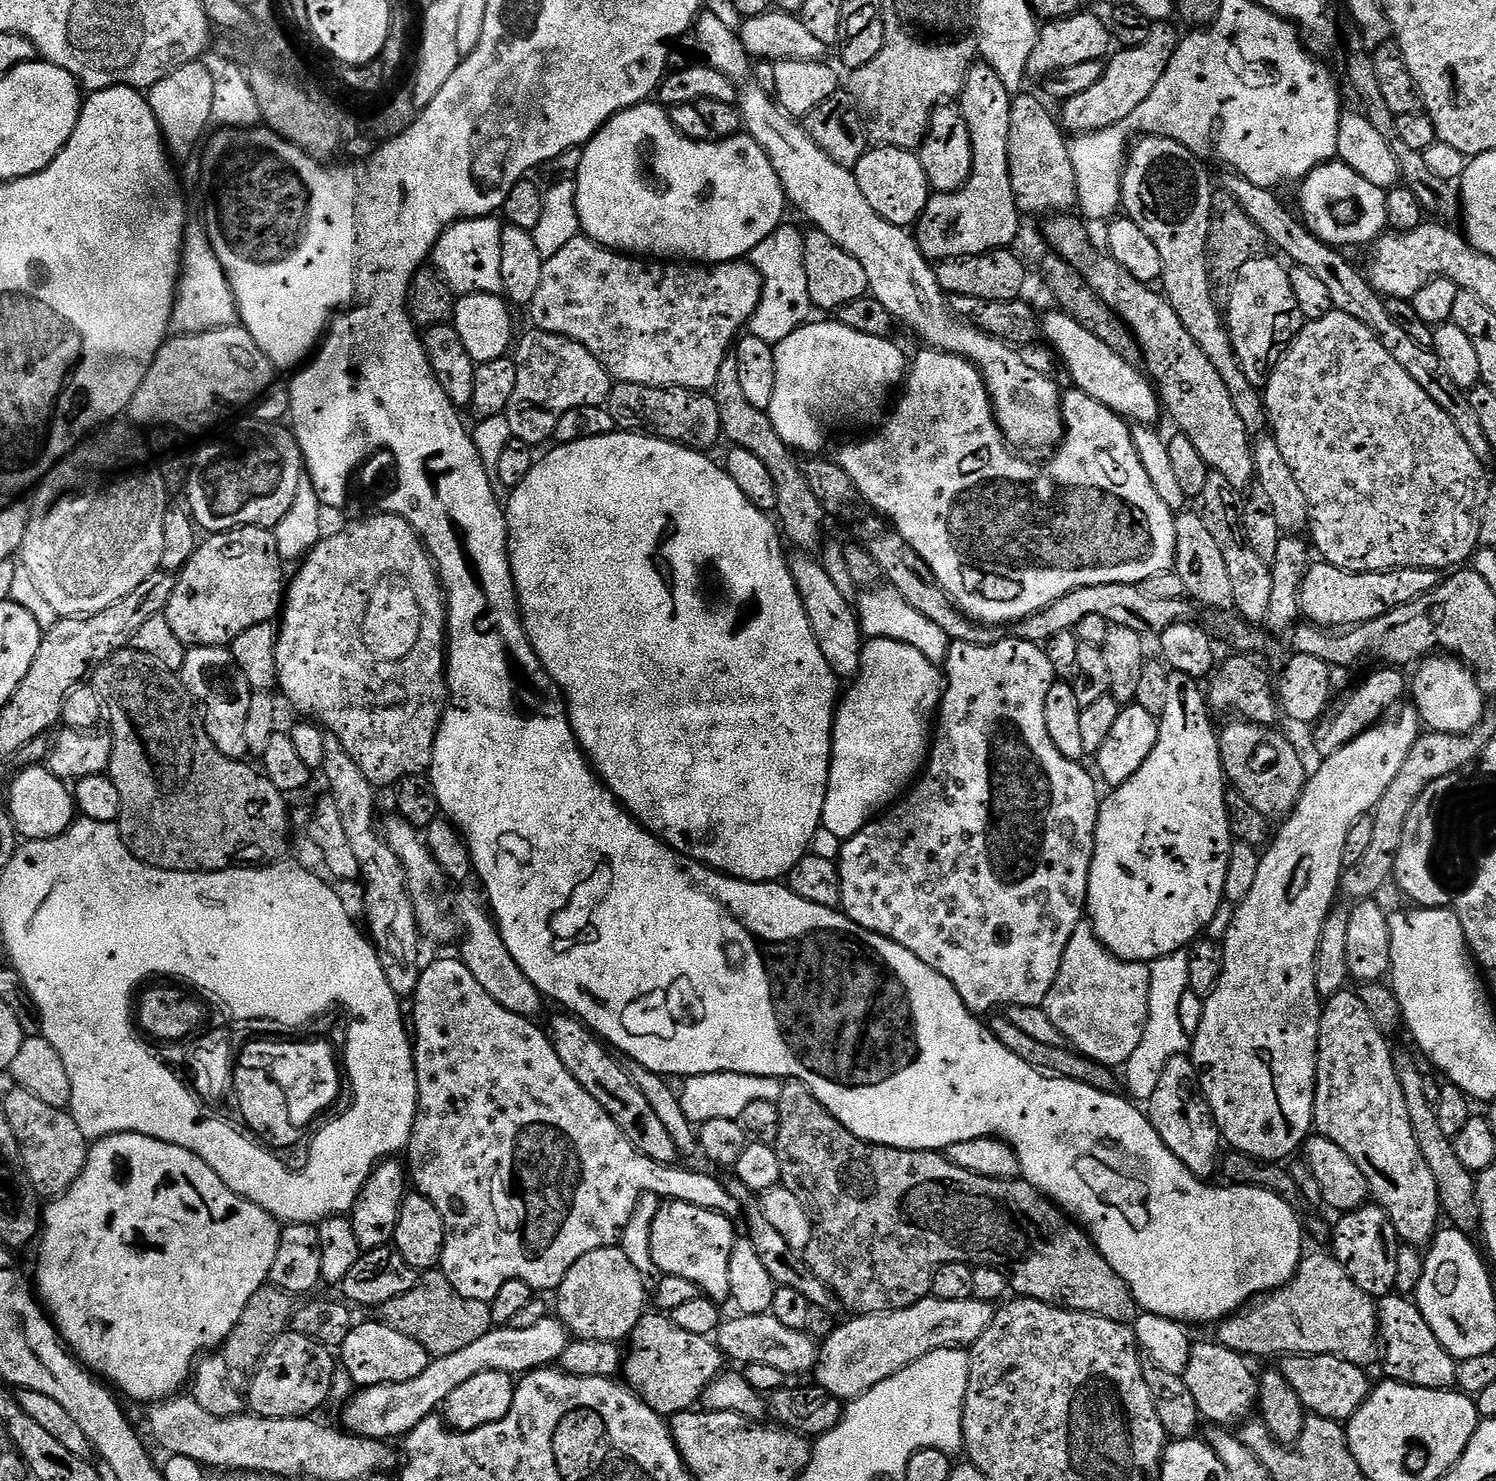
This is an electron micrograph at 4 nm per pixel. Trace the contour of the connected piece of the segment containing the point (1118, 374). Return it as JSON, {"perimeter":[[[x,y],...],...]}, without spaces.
{"perimeter":[[[1063,310],[1055,311],[1045,316],[1043,313],[1042,336],[1056,347],[1061,362],[1068,367],[1076,383],[1073,385],[1133,425],[1159,425],[1162,405],[1151,379],[1139,367],[1136,369],[1137,365],[1133,361],[1122,358],[1122,354],[1114,354],[1114,350],[1110,350],[1102,338],[1094,338],[1094,334],[1090,334],[1090,330],[1086,330],[1086,326],[1079,324],[1073,316]]]}

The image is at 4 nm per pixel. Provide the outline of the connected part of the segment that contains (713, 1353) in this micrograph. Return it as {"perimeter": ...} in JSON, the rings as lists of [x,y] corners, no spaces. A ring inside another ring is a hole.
{"perimeter":[[[645,1314],[630,1337],[632,1349],[622,1360],[622,1380],[650,1410],[671,1418],[679,1412],[695,1409],[704,1391],[726,1368],[726,1357],[715,1339],[702,1334],[689,1334],[667,1315]]]}

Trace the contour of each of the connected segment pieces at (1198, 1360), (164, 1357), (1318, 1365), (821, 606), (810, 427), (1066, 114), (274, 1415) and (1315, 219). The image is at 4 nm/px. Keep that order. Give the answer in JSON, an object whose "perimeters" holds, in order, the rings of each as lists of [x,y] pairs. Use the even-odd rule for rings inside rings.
{"perimeters":[[[[1209,1338],[1201,1344],[1200,1341],[1193,1343],[1190,1362],[1186,1362],[1183,1377],[1198,1406],[1201,1421],[1231,1429],[1233,1426],[1243,1425],[1257,1411],[1260,1381],[1248,1364],[1251,1364],[1249,1357],[1222,1346],[1215,1339]]],[[[133,1132],[103,1136],[101,1140],[95,1141],[88,1149],[86,1166],[80,1177],[49,1204],[52,1205],[45,1210],[42,1219],[44,1245],[36,1260],[35,1291],[55,1324],[60,1339],[71,1349],[76,1359],[109,1385],[116,1384],[115,1391],[121,1397],[124,1395],[132,1400],[141,1400],[147,1406],[175,1397],[183,1389],[180,1387],[189,1383],[198,1357],[223,1345],[230,1330],[234,1330],[238,1318],[242,1318],[246,1302],[250,1302],[250,1298],[254,1298],[254,1294],[258,1294],[258,1290],[269,1283],[270,1266],[274,1266],[274,1257],[278,1254],[281,1221],[262,1210],[262,1206],[254,1206],[254,1202],[234,1194],[234,1190],[230,1190],[230,1186],[226,1186],[226,1182],[222,1182],[222,1178],[218,1178],[218,1174],[214,1174],[214,1170],[210,1170],[202,1158],[198,1158],[198,1154],[182,1150],[182,1146],[158,1142]]],[[[1288,1354],[1283,1357],[1282,1371],[1290,1386],[1301,1399],[1302,1406],[1314,1416],[1346,1422],[1356,1413],[1358,1406],[1366,1402],[1370,1391],[1368,1376],[1363,1367],[1354,1362],[1346,1362],[1337,1356],[1298,1356]]],[[[796,554],[792,556],[792,577],[798,586],[798,592],[802,602],[806,606],[806,614],[810,618],[810,626],[814,630],[814,638],[818,638],[818,647],[830,662],[830,670],[841,681],[848,682],[860,675],[860,663],[862,662],[862,650],[866,643],[860,630],[860,617],[857,609],[842,593],[834,587],[834,581],[830,574],[826,574],[824,565],[812,554]]],[[[824,318],[821,324],[809,322],[802,325],[798,330],[794,330],[794,334],[790,334],[790,338],[782,338],[782,342],[775,345],[775,350],[774,398],[770,401],[767,414],[774,430],[778,430],[778,438],[782,438],[782,442],[786,442],[789,448],[797,453],[804,452],[800,454],[823,453],[820,451],[828,440],[827,434],[824,433],[824,424],[830,423],[831,420],[857,420],[860,424],[866,423],[867,420],[879,421],[893,399],[892,391],[895,388],[897,391],[903,385],[910,367],[909,357],[904,357],[903,350],[892,338],[874,338],[858,334],[858,330],[850,330],[850,326],[832,318]]],[[[1156,22],[1151,25],[1146,40],[1133,48],[1123,48],[1113,51],[1110,59],[1104,64],[1104,73],[1090,90],[1082,94],[1074,94],[1074,98],[1063,101],[1061,112],[1058,112],[1062,127],[1068,134],[1083,134],[1097,132],[1115,124],[1121,124],[1158,86],[1158,78],[1166,74],[1166,66],[1170,66],[1170,58],[1180,48],[1182,32],[1175,28],[1172,22]]],[[[291,1330],[279,1336],[268,1348],[268,1353],[260,1359],[260,1365],[251,1373],[252,1385],[246,1388],[246,1404],[261,1420],[281,1420],[282,1418],[308,1418],[323,1406],[332,1396],[332,1380],[338,1371],[338,1360],[329,1349],[318,1342]]],[[[1325,162],[1317,166],[1314,171],[1304,177],[1300,188],[1300,210],[1304,224],[1309,232],[1315,233],[1316,237],[1330,247],[1339,250],[1348,250],[1351,244],[1368,244],[1380,239],[1385,235],[1388,228],[1388,215],[1386,214],[1385,189],[1374,186],[1374,182],[1366,182],[1362,174],[1350,170],[1350,166],[1339,162]]]]}

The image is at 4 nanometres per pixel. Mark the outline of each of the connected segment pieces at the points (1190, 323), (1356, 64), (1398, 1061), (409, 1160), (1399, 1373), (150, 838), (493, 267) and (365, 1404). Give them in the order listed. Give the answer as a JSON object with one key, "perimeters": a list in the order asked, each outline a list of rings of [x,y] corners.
{"perimeters":[[[[1144,136],[1137,139],[1127,153],[1120,199],[1126,216],[1154,242],[1162,258],[1162,292],[1170,306],[1174,306],[1174,314],[1182,318],[1182,326],[1186,326],[1190,338],[1198,342],[1202,354],[1206,354],[1214,370],[1222,374],[1222,382],[1226,382],[1226,390],[1230,390],[1234,408],[1238,410],[1248,433],[1260,434],[1256,432],[1264,427],[1267,429],[1270,424],[1264,397],[1261,389],[1246,378],[1228,333],[1225,313],[1221,305],[1220,308],[1216,305],[1216,296],[1212,293],[1214,277],[1208,266],[1208,235],[1214,185],[1204,164],[1201,157],[1195,156],[1177,140],[1165,136]]],[[[1355,26],[1349,28],[1349,32],[1348,29],[1346,32],[1346,40],[1348,36],[1348,80],[1352,83],[1353,90],[1360,95],[1361,102],[1364,103],[1362,105],[1364,115],[1367,116],[1370,126],[1374,126],[1374,130],[1378,130],[1378,134],[1382,134],[1382,138],[1391,142],[1394,154],[1400,163],[1403,183],[1410,190],[1414,190],[1414,194],[1418,194],[1418,202],[1422,202],[1425,213],[1429,217],[1452,222],[1452,219],[1455,216],[1457,219],[1462,212],[1457,185],[1451,180],[1443,180],[1435,176],[1430,170],[1430,166],[1426,166],[1423,152],[1410,150],[1410,146],[1406,146],[1406,142],[1399,140],[1396,116],[1390,110],[1389,104],[1386,103],[1386,97],[1382,94],[1382,86],[1378,86],[1378,74],[1374,74],[1372,52],[1364,47],[1363,34],[1359,29]]],[[[1397,1051],[1392,1057],[1394,1070],[1398,1074],[1398,1082],[1402,1086],[1402,1094],[1406,1098],[1406,1112],[1410,1114],[1410,1124],[1414,1126],[1414,1138],[1418,1138],[1418,1150],[1422,1150],[1422,1158],[1426,1158],[1426,1166],[1430,1166],[1430,1174],[1434,1174],[1434,1182],[1440,1191],[1440,1207],[1443,1215],[1450,1219],[1451,1227],[1469,1234],[1475,1233],[1480,1225],[1480,1203],[1476,1197],[1476,1176],[1458,1159],[1458,1153],[1452,1145],[1453,1137],[1447,1136],[1438,1123],[1436,1105],[1431,1104],[1425,1095],[1423,1080],[1425,1069],[1416,1065],[1416,1060],[1408,1052]]],[[[453,958],[453,960],[436,960],[432,965],[425,967],[418,978],[418,986],[414,995],[411,997],[412,1012],[410,1008],[410,1028],[414,1033],[414,1055],[416,1058],[416,1081],[418,1082],[418,1106],[416,1107],[416,1121],[414,1122],[414,1130],[412,1137],[406,1149],[406,1167],[410,1173],[411,1183],[414,1185],[415,1191],[426,1197],[430,1202],[434,1202],[434,1206],[438,1206],[438,1214],[442,1214],[442,1222],[446,1230],[446,1238],[444,1239],[444,1249],[442,1250],[442,1258],[440,1259],[438,1268],[443,1272],[445,1278],[450,1282],[450,1286],[454,1286],[454,1290],[458,1290],[458,1294],[462,1294],[462,1298],[474,1298],[478,1302],[486,1302],[491,1304],[492,1299],[498,1294],[498,1290],[502,1290],[502,1286],[506,1286],[506,1282],[511,1280],[521,1280],[526,1282],[533,1290],[540,1288],[550,1288],[556,1290],[563,1280],[563,1276],[570,1266],[577,1262],[578,1258],[582,1258],[584,1254],[589,1254],[592,1250],[598,1250],[600,1247],[610,1247],[621,1243],[624,1231],[628,1229],[630,1218],[634,1214],[634,1210],[638,1206],[638,1202],[646,1194],[654,1194],[659,1196],[661,1201],[667,1202],[677,1200],[678,1202],[686,1202],[690,1206],[698,1206],[705,1208],[711,1212],[717,1212],[729,1218],[736,1218],[741,1215],[740,1204],[730,1194],[727,1183],[716,1176],[711,1176],[708,1172],[695,1172],[692,1168],[680,1168],[676,1164],[660,1164],[656,1160],[651,1160],[646,1154],[642,1154],[633,1144],[625,1138],[622,1130],[618,1130],[618,1126],[614,1122],[614,1118],[610,1118],[610,1114],[606,1114],[606,1110],[602,1110],[602,1106],[598,1102],[594,1102],[594,1098],[590,1098],[590,1094],[586,1094],[586,1090],[582,1090],[582,1086],[578,1086],[578,1082],[570,1074],[570,1070],[566,1070],[566,1066],[562,1066],[562,1058],[558,1058],[558,1054],[554,1050],[554,1046],[548,1040],[548,1033],[543,1027],[540,1028],[529,1017],[519,1016],[510,1010],[506,1010],[502,1006],[498,1006],[498,1002],[494,1002],[494,998],[490,998],[490,994],[486,994],[486,990],[482,990],[482,986],[478,983],[478,978],[474,978],[474,974],[470,974],[470,970],[464,964],[463,960]]],[[[1389,1294],[1379,1301],[1378,1314],[1382,1365],[1389,1379],[1430,1390],[1452,1390],[1457,1387],[1458,1361],[1444,1349],[1438,1338],[1434,1338],[1434,1330],[1430,1330],[1426,1318],[1422,1318],[1422,1310],[1416,1305],[1415,1299]]],[[[129,646],[113,652],[96,669],[94,687],[102,693],[106,720],[109,725],[112,723],[112,729],[110,729],[112,753],[106,775],[114,782],[114,787],[118,789],[118,794],[122,797],[122,810],[118,823],[122,838],[126,842],[130,854],[134,854],[134,858],[167,872],[221,872],[237,866],[267,866],[275,864],[289,855],[288,831],[292,828],[292,820],[288,817],[288,804],[284,801],[287,800],[285,793],[280,792],[278,786],[274,786],[274,782],[270,782],[270,778],[264,776],[263,771],[256,769],[255,772],[244,760],[226,758],[226,754],[222,754],[222,750],[218,750],[214,746],[210,734],[206,734],[204,729],[201,713],[195,707],[188,708],[189,701],[181,695],[182,685],[177,673],[162,666],[162,662],[158,662],[158,658],[150,658],[150,654],[138,652],[135,647]]],[[[491,215],[479,216],[473,220],[460,220],[440,233],[436,247],[432,249],[431,259],[457,297],[469,296],[475,292],[503,293],[502,234],[504,228],[501,221],[496,219],[495,215]]],[[[549,1318],[530,1326],[527,1330],[518,1330],[511,1326],[493,1326],[478,1342],[458,1350],[458,1354],[437,1356],[410,1382],[397,1384],[379,1384],[373,1388],[360,1388],[347,1401],[344,1408],[344,1424],[353,1436],[365,1436],[371,1440],[391,1441],[391,1436],[407,1436],[418,1422],[433,1415],[462,1382],[470,1382],[474,1374],[490,1370],[523,1374],[533,1372],[535,1368],[546,1368],[555,1365],[560,1359],[562,1350],[570,1342],[570,1333],[563,1322]]]]}

